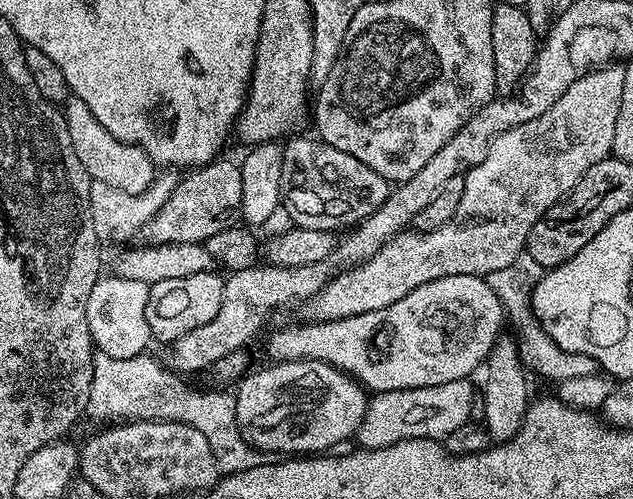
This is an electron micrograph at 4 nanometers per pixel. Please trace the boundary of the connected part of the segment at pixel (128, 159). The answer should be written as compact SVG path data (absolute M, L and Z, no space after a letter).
M73 96L66 99L64 113L68 124L68 136L72 136L72 148L76 148L76 156L80 156L80 164L88 172L93 181L109 184L111 188L120 188L120 192L139 194L147 190L156 177L156 163L142 151L141 146L133 146L124 140L116 140L96 116L84 104L84 100Z

